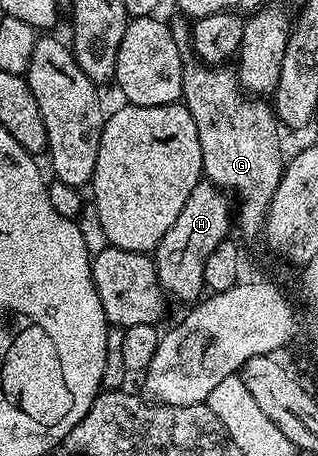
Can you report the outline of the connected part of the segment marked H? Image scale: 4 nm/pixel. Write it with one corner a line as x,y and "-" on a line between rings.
211,182
197,183
195,189
191,189
191,197
187,197
187,205
179,209
179,217
175,217
175,225
171,225
167,233
163,233
159,245
151,255
159,285
170,300
197,301
202,298
206,290
203,265
207,263
207,257
217,246
230,238
229,227
231,231
230,196

